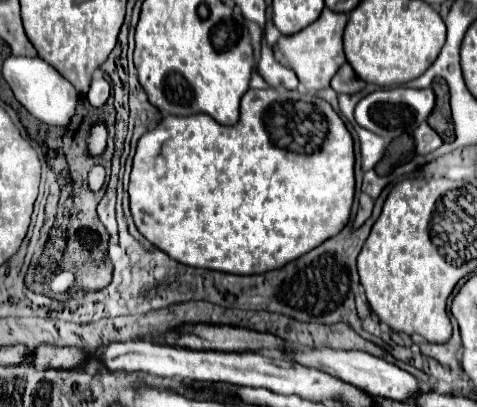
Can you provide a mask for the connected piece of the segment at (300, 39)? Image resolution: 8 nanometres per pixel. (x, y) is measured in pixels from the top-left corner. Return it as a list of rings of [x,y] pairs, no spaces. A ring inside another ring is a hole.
[[[324,10],[322,16],[304,28],[298,34],[292,36],[282,36],[278,40],[278,48],[286,58],[286,64],[296,72],[298,80],[308,88],[308,90],[324,90],[330,86],[332,76],[338,72],[338,68],[346,62],[344,50],[342,50],[342,34],[348,22],[348,14],[336,14],[332,10]]]

